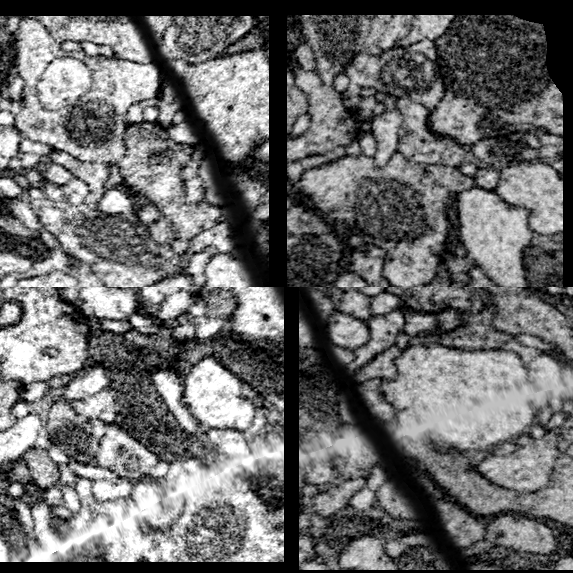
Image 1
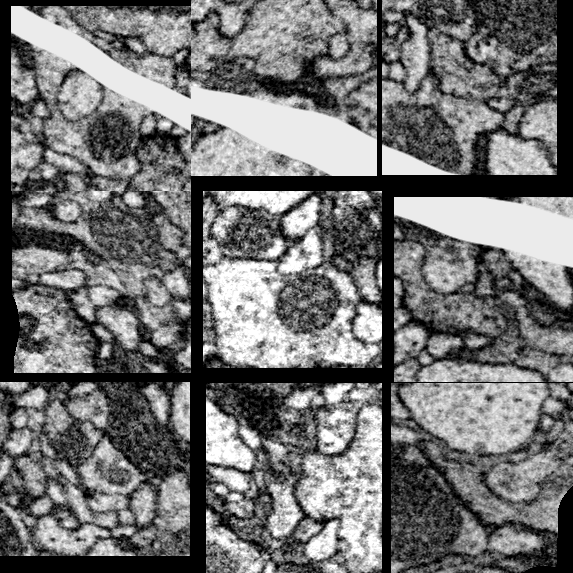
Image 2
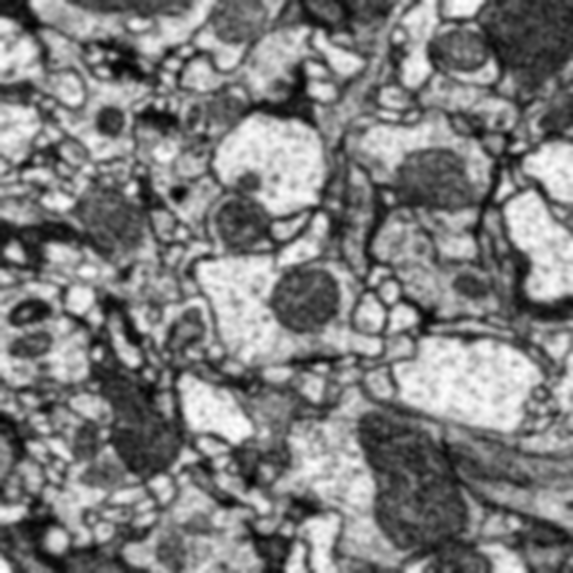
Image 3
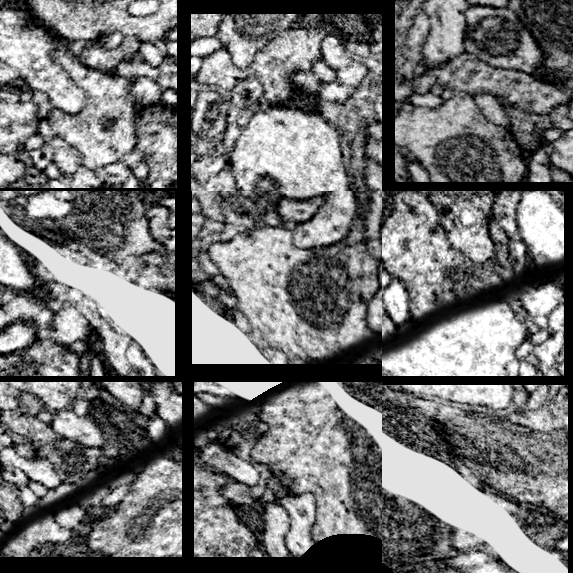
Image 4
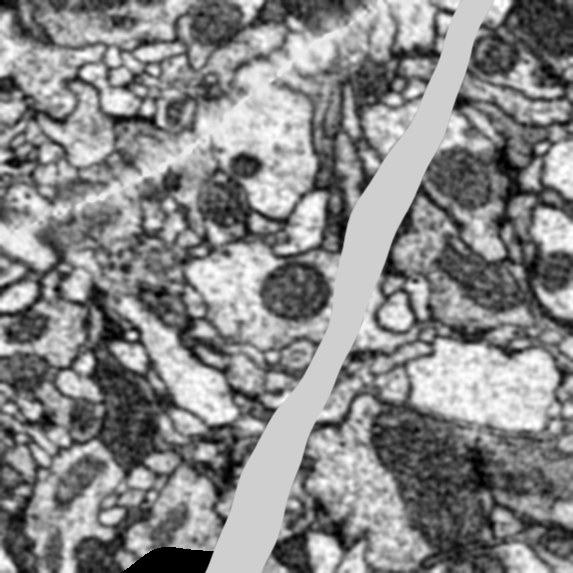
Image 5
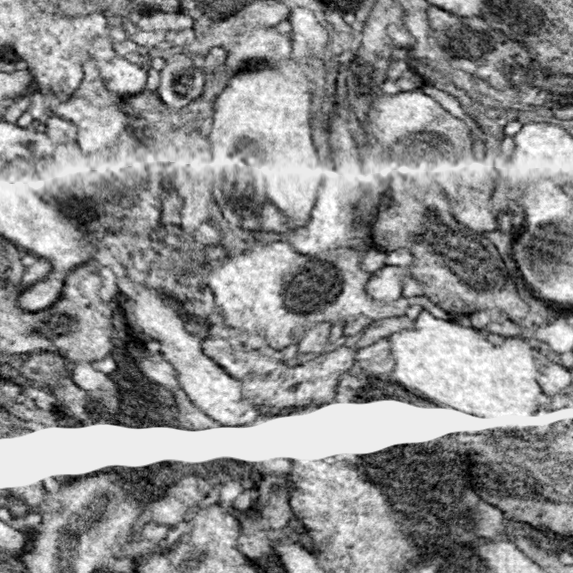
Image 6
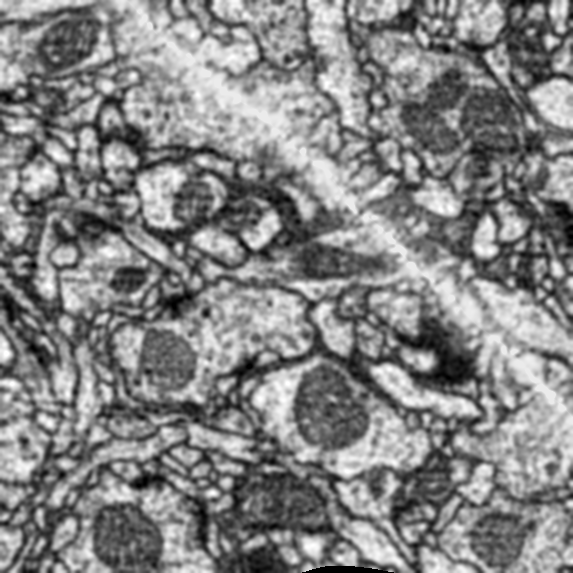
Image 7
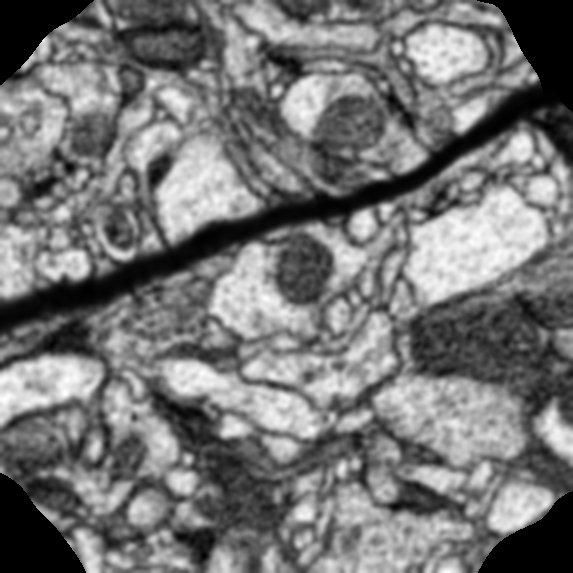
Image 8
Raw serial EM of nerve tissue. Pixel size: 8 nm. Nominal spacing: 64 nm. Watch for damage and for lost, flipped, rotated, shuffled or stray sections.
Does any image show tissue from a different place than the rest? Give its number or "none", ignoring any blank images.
7

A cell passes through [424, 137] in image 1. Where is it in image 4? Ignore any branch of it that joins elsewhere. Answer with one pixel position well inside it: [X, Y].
[466, 74]

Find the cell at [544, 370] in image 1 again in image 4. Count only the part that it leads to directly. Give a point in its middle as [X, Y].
[542, 302]

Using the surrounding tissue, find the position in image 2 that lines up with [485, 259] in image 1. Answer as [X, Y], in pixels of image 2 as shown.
[521, 260]

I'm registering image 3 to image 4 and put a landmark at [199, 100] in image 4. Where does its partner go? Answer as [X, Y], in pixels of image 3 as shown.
[181, 101]

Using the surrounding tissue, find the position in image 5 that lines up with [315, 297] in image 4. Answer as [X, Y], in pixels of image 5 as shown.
[292, 295]

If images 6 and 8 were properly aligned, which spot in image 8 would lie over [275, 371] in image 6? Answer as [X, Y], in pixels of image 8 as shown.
[325, 364]

